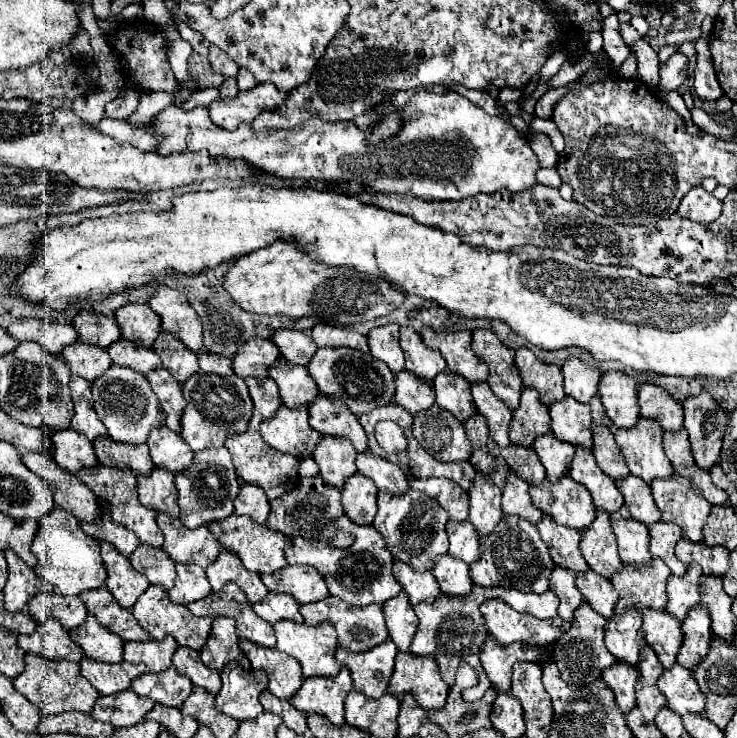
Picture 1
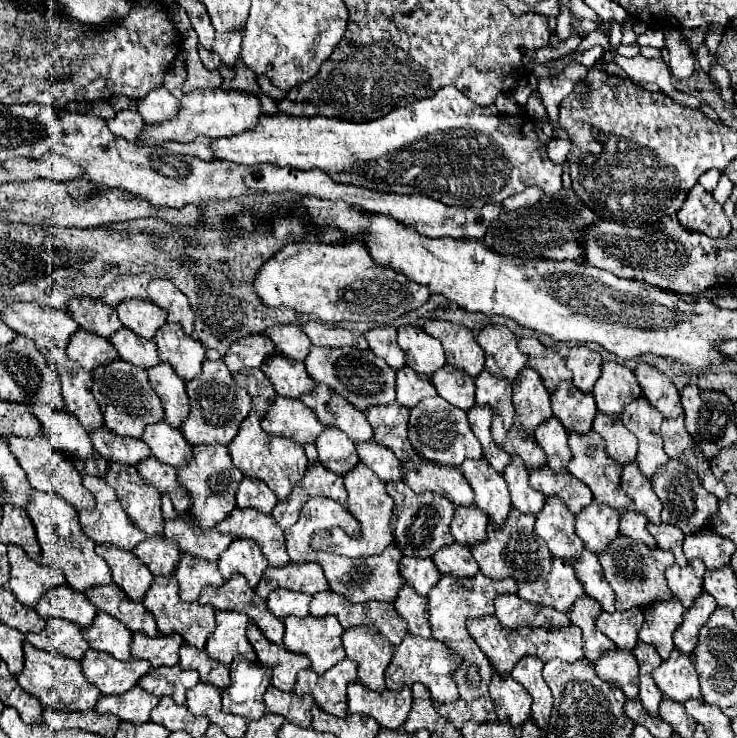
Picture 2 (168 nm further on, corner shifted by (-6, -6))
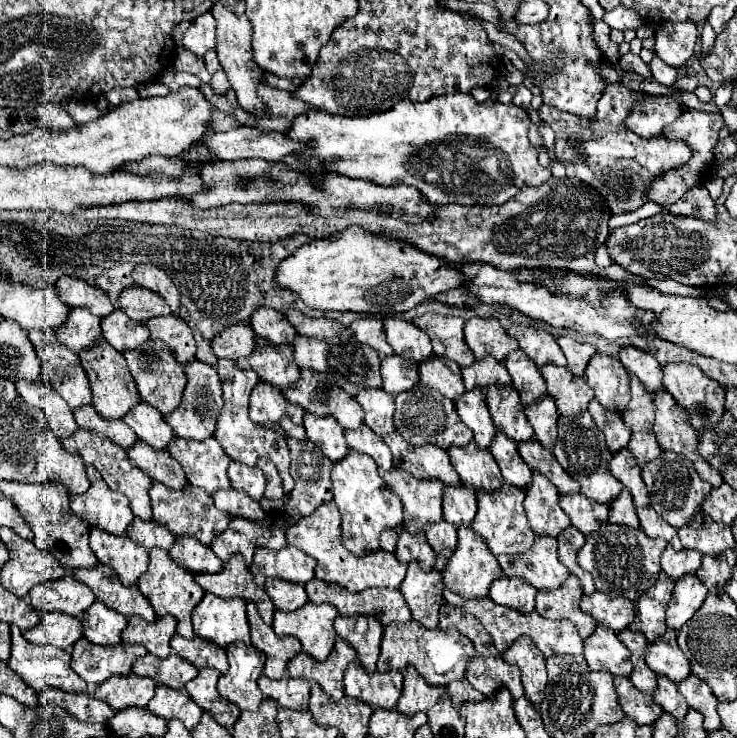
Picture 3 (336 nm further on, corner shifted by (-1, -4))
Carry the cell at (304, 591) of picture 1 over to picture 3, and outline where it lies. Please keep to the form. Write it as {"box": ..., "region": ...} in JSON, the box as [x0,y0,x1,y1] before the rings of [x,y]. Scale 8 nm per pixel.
{"box":[251,546,315,586],"region":[[[285,546],[281,550],[257,548],[257,554],[251,564],[257,586],[265,584],[265,578],[281,578],[289,582],[307,584],[313,578],[315,560],[301,552],[299,548]]]}

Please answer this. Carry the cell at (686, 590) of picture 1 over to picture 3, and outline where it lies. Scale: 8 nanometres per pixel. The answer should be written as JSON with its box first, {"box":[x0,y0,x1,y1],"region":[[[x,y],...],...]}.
{"box":[661,544,701,580],"region":[[[667,544],[665,552],[661,554],[661,570],[673,580],[679,580],[685,574],[695,574],[699,566],[701,566],[701,552],[693,548],[683,548],[675,552],[673,546]]]}

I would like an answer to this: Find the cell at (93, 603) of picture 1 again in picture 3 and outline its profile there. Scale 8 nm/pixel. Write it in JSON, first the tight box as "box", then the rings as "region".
{"box":[73,562,157,620],"region":[[[99,562],[95,568],[77,568],[73,570],[73,578],[87,584],[101,602],[105,602],[111,610],[117,610],[127,618],[133,614],[143,616],[145,620],[157,618],[153,606],[139,592],[139,588],[125,586],[109,564]]]}

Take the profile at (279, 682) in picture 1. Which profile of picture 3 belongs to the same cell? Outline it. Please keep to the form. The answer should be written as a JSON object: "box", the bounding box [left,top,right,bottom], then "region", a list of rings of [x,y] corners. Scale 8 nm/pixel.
{"box":[247,602,301,678],"region":[[[247,602],[247,618],[251,626],[251,642],[255,648],[261,648],[265,652],[265,676],[269,678],[281,678],[287,668],[287,662],[291,656],[301,652],[301,642],[295,636],[277,636],[271,626],[267,626],[261,616],[257,614],[257,608],[253,602]]]}

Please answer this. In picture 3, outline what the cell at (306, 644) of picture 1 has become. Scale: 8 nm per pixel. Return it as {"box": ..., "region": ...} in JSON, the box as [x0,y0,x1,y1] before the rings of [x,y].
{"box":[273,602,335,662],"region":[[[307,602],[295,612],[275,610],[273,630],[281,636],[297,636],[303,644],[303,650],[321,662],[329,656],[335,644],[335,616],[335,606]]]}

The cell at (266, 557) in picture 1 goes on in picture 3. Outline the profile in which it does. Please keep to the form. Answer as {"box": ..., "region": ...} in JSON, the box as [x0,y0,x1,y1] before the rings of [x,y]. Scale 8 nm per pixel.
{"box":[213,488,267,520],"region":[[[235,488],[217,490],[213,494],[213,500],[215,500],[215,506],[221,512],[227,512],[229,516],[241,516],[241,518],[253,518],[253,520],[263,520],[267,516],[259,506],[259,502],[249,498],[247,492],[241,492]]]}

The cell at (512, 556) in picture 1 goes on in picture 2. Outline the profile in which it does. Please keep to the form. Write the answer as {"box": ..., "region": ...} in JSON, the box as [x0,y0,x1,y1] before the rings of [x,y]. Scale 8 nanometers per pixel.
{"box":[472,508,552,582],"region":[[[512,508],[510,518],[502,526],[490,524],[488,534],[486,534],[486,542],[472,548],[472,556],[476,558],[480,572],[488,578],[494,578],[494,580],[502,580],[502,578],[508,578],[514,574],[522,574],[524,582],[544,578],[552,570],[552,554],[550,554],[546,542],[542,542],[542,538],[538,538],[538,534],[534,530],[534,522],[536,522],[534,516],[518,514],[518,510]]]}

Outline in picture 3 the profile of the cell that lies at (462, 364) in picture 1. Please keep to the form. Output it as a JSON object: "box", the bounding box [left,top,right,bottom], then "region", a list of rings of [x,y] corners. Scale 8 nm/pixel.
{"box":[413,314,475,366],"region":[[[423,314],[413,318],[413,324],[429,334],[433,352],[437,356],[449,358],[459,366],[469,366],[475,362],[473,352],[463,340],[463,320],[453,316],[439,316],[439,314]]]}

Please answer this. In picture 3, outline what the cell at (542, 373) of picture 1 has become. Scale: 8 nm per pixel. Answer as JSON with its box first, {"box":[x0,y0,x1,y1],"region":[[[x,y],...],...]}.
{"box":[507,326,567,368],"region":[[[511,326],[507,332],[519,342],[519,348],[533,362],[539,364],[539,368],[545,364],[557,364],[557,366],[567,364],[559,344],[555,342],[555,336],[549,334],[547,330],[533,326]]]}

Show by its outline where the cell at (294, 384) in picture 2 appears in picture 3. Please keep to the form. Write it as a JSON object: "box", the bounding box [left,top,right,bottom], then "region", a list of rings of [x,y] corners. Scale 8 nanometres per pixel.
{"box":[235,344,299,388],"region":[[[263,344],[257,346],[249,358],[235,362],[243,370],[253,370],[263,382],[269,382],[277,388],[293,384],[299,376],[299,366],[293,362],[293,350],[289,344]]]}

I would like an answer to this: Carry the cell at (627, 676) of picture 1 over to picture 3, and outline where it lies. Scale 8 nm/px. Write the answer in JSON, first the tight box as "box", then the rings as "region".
{"box":[584,624,631,676],"region":[[[597,624],[595,632],[584,641],[585,660],[593,670],[607,670],[615,676],[629,676],[631,652],[605,624]]]}

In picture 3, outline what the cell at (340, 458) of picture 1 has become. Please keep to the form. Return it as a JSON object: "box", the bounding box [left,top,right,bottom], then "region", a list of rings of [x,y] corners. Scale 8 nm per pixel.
{"box":[303,412,349,462],"region":[[[307,412],[303,416],[303,426],[307,432],[307,440],[313,440],[313,444],[317,444],[325,452],[325,456],[329,456],[333,462],[347,456],[349,448],[345,442],[343,428],[339,426],[337,420],[319,418]]]}

